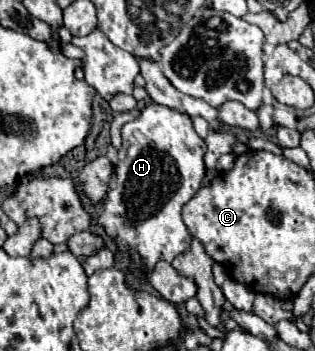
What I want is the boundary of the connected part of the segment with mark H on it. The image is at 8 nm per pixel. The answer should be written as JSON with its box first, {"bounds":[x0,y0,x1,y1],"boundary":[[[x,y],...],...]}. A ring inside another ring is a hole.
{"bounds":[98,103,206,279],"boundary":[[[158,103],[146,105],[140,111],[138,119],[128,121],[122,127],[122,147],[118,151],[118,161],[112,167],[114,185],[108,189],[106,199],[100,203],[102,211],[98,215],[98,225],[116,243],[118,253],[130,253],[140,259],[140,263],[132,269],[132,273],[138,279],[150,275],[158,259],[166,259],[170,263],[176,255],[180,255],[182,251],[186,251],[186,247],[190,247],[192,237],[180,215],[182,215],[184,203],[190,201],[196,195],[196,191],[202,187],[202,177],[206,171],[204,151],[206,151],[206,145],[194,131],[190,115],[182,115],[180,111],[162,107]]]}

